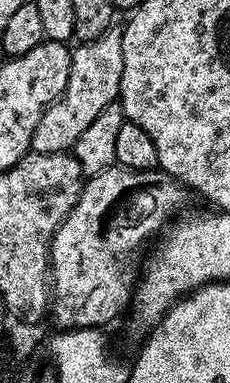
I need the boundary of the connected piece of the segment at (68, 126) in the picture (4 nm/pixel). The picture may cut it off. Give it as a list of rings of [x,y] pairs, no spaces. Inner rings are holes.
[[[113,25],[98,39],[84,41],[80,48],[72,51],[70,73],[66,81],[66,89],[60,98],[48,106],[40,114],[38,129],[34,129],[32,151],[38,153],[71,152],[75,148],[78,137],[86,133],[86,129],[106,109],[106,105],[117,102],[122,81],[122,31]]]

